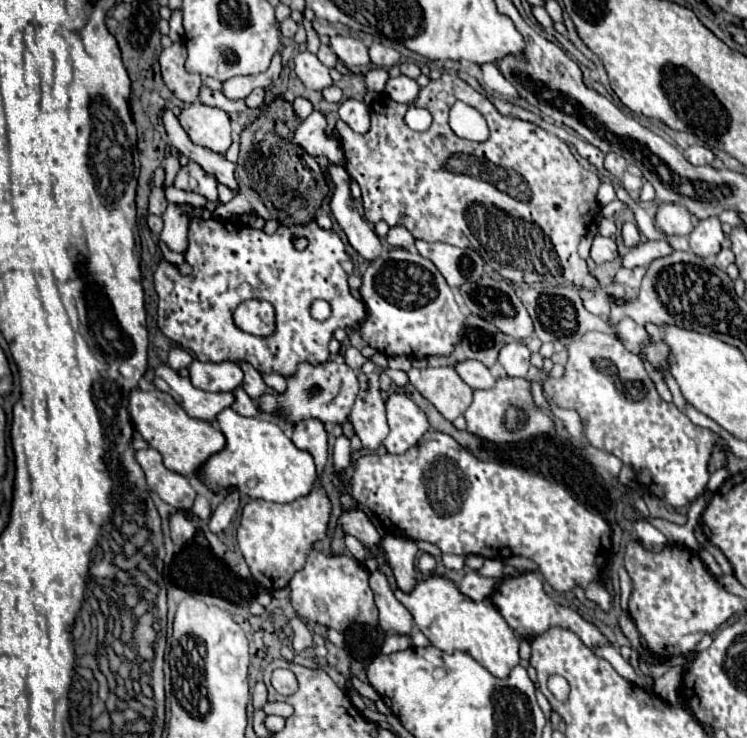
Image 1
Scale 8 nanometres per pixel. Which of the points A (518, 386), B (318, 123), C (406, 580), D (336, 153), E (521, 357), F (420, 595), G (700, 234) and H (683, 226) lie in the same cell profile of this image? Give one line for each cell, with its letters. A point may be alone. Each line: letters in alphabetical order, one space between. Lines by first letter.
A
B D
C
E
F
G
H

